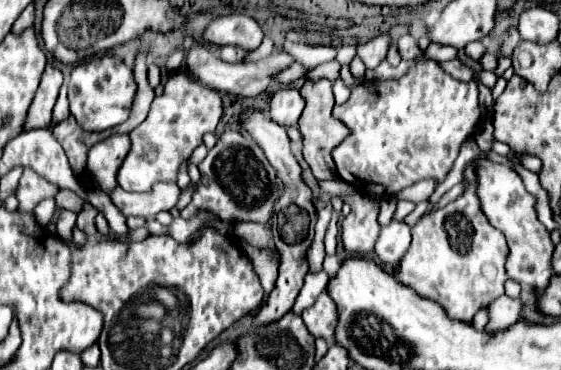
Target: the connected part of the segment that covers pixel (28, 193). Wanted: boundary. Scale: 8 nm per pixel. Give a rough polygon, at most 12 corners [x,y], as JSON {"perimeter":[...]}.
{"perimeter":[[23,174],[16,190],[18,209],[34,214],[39,200],[59,187],[37,174]]}

